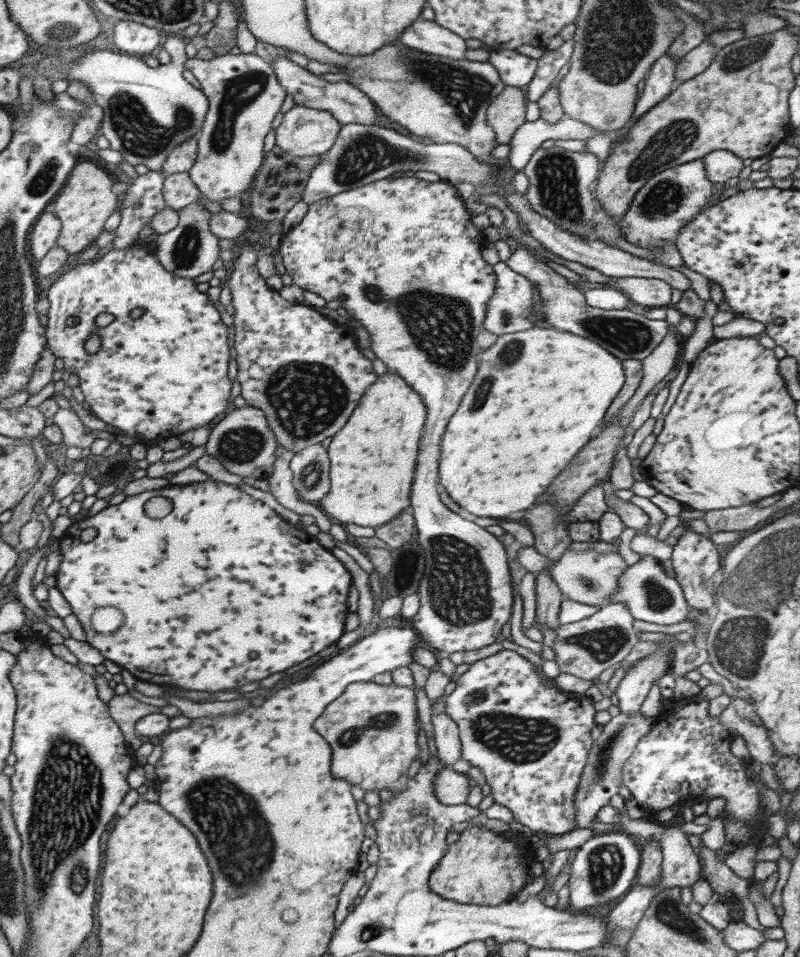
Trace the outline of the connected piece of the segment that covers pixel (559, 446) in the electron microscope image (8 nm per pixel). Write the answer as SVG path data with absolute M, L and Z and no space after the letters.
M536 326L528 330L524 329L513 333L501 334L498 336L494 346L490 346L486 352L482 352L476 378L470 384L466 396L462 398L462 404L458 406L458 412L454 412L454 416L450 418L450 422L446 426L446 432L444 432L444 438L442 438L442 456L440 456L439 460L439 482L442 482L442 486L446 486L444 490L448 492L448 496L460 508L477 517L482 516L482 518L502 520L505 516L514 512L530 510L530 508L536 505L534 504L536 498L554 480L554 476L558 476L564 470L564 466L576 456L576 452L590 440L592 430L596 426L604 424L602 418L604 418L608 406L612 405L612 400L621 392L624 382L625 371L622 360L589 338L578 336L568 331L558 330L554 327L540 328Z

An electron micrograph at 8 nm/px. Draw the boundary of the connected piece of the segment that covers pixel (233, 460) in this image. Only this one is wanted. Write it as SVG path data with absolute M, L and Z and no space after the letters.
M246 405L238 408L224 417L212 429L209 440L205 444L206 453L214 456L232 474L266 479L273 469L278 441L268 425L266 415L262 410Z

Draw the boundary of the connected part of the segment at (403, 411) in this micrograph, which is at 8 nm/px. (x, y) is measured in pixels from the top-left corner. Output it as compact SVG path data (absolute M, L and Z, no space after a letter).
M386 373L377 378L366 390L365 396L360 398L346 426L332 438L332 444L327 448L331 462L331 487L319 506L326 515L339 520L340 524L352 523L378 528L411 506L410 486L414 476L414 462L418 456L418 442L427 419L426 404L402 377Z

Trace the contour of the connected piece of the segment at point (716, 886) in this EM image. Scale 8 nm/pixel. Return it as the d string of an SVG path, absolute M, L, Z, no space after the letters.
M706 846L702 849L701 858L705 864L705 879L713 888L713 892L732 897L742 904L745 909L742 921L754 929L763 931L766 927L760 924L756 907L747 897L750 880L740 878L728 866L720 864L716 860L716 851L709 850Z

